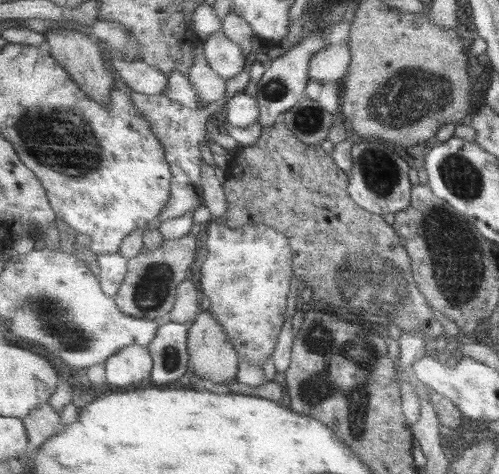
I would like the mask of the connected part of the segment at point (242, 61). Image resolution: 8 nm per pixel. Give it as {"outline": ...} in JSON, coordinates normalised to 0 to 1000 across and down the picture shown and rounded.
{"outline":[[[451,65],[425,74],[407,89],[411,112],[427,146],[455,171],[471,167],[491,150],[495,116],[481,95],[475,95]]]}

